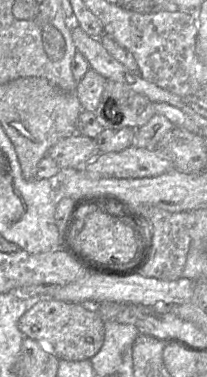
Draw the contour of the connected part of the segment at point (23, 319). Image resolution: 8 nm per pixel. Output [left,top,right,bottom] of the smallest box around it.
[19,298,104,360]

